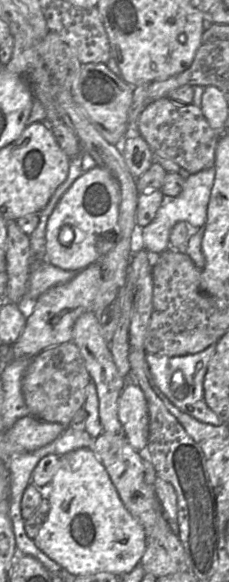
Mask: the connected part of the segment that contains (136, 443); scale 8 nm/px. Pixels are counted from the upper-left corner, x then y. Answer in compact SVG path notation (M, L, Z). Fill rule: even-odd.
M137 383L123 388L118 400L118 418L129 444L137 451L148 445L149 411L143 390Z

